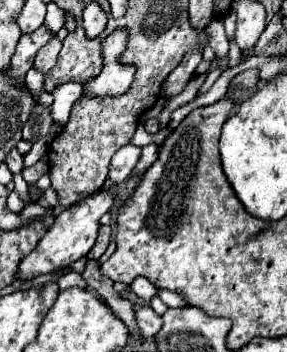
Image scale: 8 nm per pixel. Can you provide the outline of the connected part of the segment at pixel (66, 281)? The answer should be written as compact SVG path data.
M66 272L66 274L62 274L60 278L58 278L58 286L60 286L60 290L66 290L66 288L70 288L70 286L80 286L80 288L86 288L86 282L82 280L82 276L78 274L78 272Z

